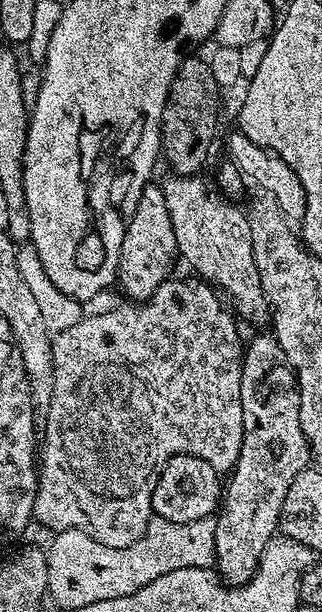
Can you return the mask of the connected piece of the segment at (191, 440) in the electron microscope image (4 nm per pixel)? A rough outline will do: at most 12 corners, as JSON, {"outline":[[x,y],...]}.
{"outline":[[210,284],[52,341],[35,523],[146,534],[170,457],[235,468],[237,321]]}

